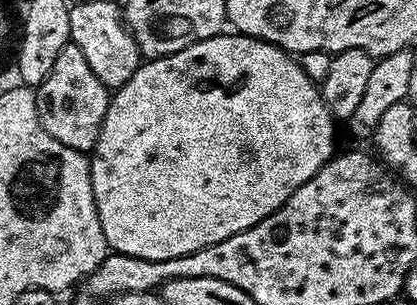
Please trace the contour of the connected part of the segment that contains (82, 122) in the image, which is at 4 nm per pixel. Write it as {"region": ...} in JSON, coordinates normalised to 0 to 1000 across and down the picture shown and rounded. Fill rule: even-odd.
{"region":[[[163,138],[137,174],[137,200],[127,200],[127,226],[118,252],[89,292],[84,315],[98,410],[146,475],[165,475],[165,489],[216,502],[228,492],[228,466],[242,436],[242,410],[252,397],[252,370],[261,334],[261,289],[233,266],[233,239],[213,226],[213,200],[204,200],[194,161]]]}

